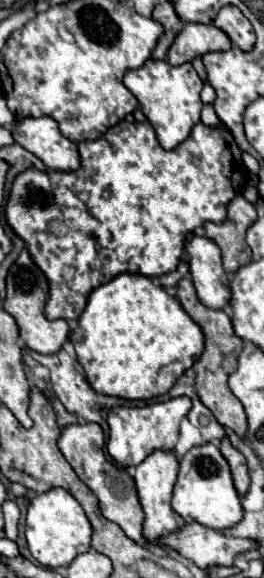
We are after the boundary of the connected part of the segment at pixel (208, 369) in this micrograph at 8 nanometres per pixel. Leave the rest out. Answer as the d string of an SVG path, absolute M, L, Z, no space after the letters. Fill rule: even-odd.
M182 277L176 285L176 299L180 301L180 305L184 307L184 311L200 325L202 333L204 333L204 351L200 355L200 359L196 361L196 367L190 367L186 371L188 377L194 379L196 383L196 391L198 391L198 397L200 401L214 413L214 417L218 419L220 425L224 427L230 427L234 429L240 437L246 435L246 413L244 413L244 407L242 403L234 397L234 393L230 391L228 387L228 375L236 369L236 363L238 363L238 355L244 347L244 343L234 335L232 331L232 323L230 323L230 317L222 311L222 309L210 309L206 305L202 305L196 297L196 291L194 291L194 285L190 279Z

